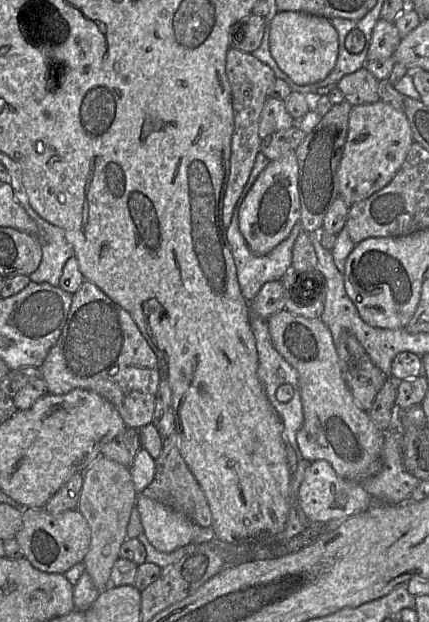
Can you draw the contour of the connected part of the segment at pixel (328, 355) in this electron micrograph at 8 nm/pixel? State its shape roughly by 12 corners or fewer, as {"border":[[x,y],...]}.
{"border":[[267,321],[299,375],[301,457],[354,482],[381,468],[384,432],[346,386],[328,327]]}

